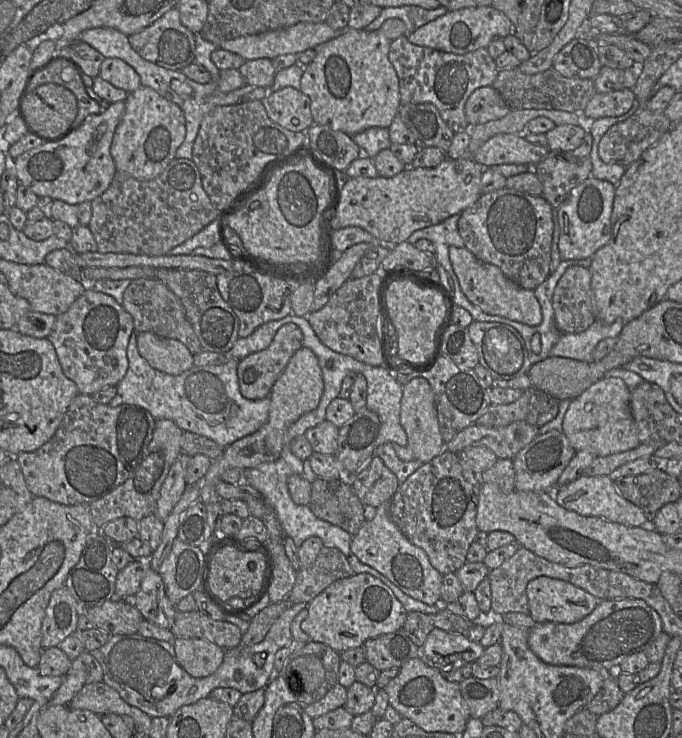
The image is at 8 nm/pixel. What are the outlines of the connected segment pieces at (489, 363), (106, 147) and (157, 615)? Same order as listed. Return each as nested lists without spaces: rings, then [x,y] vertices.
[[[472,321],[467,327],[469,336],[475,345],[478,353],[479,365],[485,368],[494,380],[511,380],[523,375],[527,375],[532,366],[525,342],[520,333],[509,325],[499,322],[480,322]]]
[[[125,101],[113,102],[100,113],[88,115],[64,139],[24,152],[13,160],[18,181],[38,197],[48,196],[68,204],[91,202],[109,187],[116,174],[110,148],[124,111]]]
[[[148,570],[131,601],[145,620],[161,628],[171,628],[176,609],[168,599],[163,581],[157,571]]]

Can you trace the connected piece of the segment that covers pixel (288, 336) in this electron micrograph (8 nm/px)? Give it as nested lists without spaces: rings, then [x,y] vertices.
[[[287,323],[277,330],[271,344],[266,349],[239,360],[237,376],[241,395],[248,400],[260,400],[268,397],[272,386],[284,371],[290,358],[303,347],[302,343],[301,329],[294,323]]]

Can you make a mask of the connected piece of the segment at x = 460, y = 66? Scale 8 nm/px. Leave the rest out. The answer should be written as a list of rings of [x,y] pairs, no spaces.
[[[400,36],[391,41],[389,60],[399,79],[401,105],[433,104],[444,122],[455,134],[471,131],[471,126],[465,115],[466,101],[476,89],[492,86],[499,73],[495,60],[486,48],[480,48],[466,54],[447,53],[414,45],[407,36]]]

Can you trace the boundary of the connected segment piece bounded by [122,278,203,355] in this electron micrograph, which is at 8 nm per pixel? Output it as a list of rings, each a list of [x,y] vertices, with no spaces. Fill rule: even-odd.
[[[132,280],[124,291],[122,307],[132,316],[136,333],[152,332],[160,337],[178,340],[193,355],[203,352],[181,300],[160,280]]]

